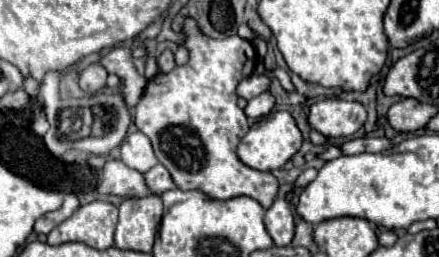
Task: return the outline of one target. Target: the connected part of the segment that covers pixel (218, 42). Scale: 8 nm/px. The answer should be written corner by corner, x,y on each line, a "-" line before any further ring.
185,17
185,49
189,51
189,61
183,67
175,67
167,75
155,75
147,81
141,101
135,107
135,125
141,133
151,139
155,157
165,169
171,173
175,185
183,191
201,191
207,199
233,199
239,195
247,195
259,201
265,209
271,207
277,195
277,179
271,173
263,173
243,165
237,157
237,143
249,131
247,115
237,105
235,87
239,79
253,73
257,65
257,51
251,41
241,39
239,35
227,39
211,39
207,37
193,17

